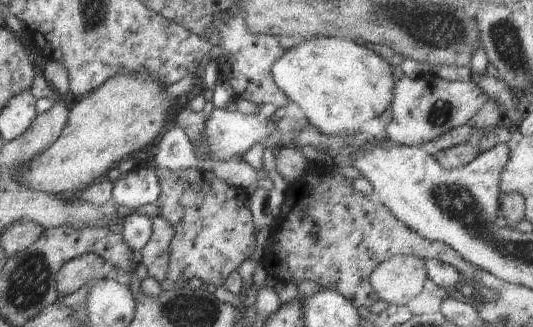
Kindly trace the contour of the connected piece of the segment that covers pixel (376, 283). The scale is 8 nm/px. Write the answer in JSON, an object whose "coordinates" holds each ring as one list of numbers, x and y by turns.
{"coordinates":[[414,255,395,256,371,274,370,284,378,300,390,305,406,305,424,289,427,270,424,259]]}

